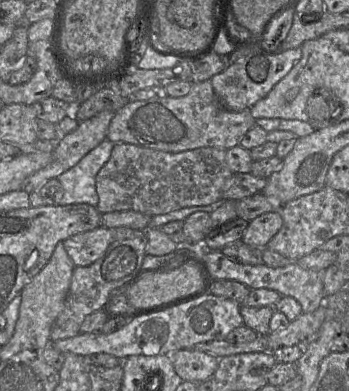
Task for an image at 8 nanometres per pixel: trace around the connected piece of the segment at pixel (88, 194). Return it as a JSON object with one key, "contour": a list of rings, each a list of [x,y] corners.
{"contour":[[[105,139],[87,153],[75,166],[62,173],[58,180],[64,189],[59,205],[89,204],[96,207],[96,175],[111,156],[114,143]]]}

